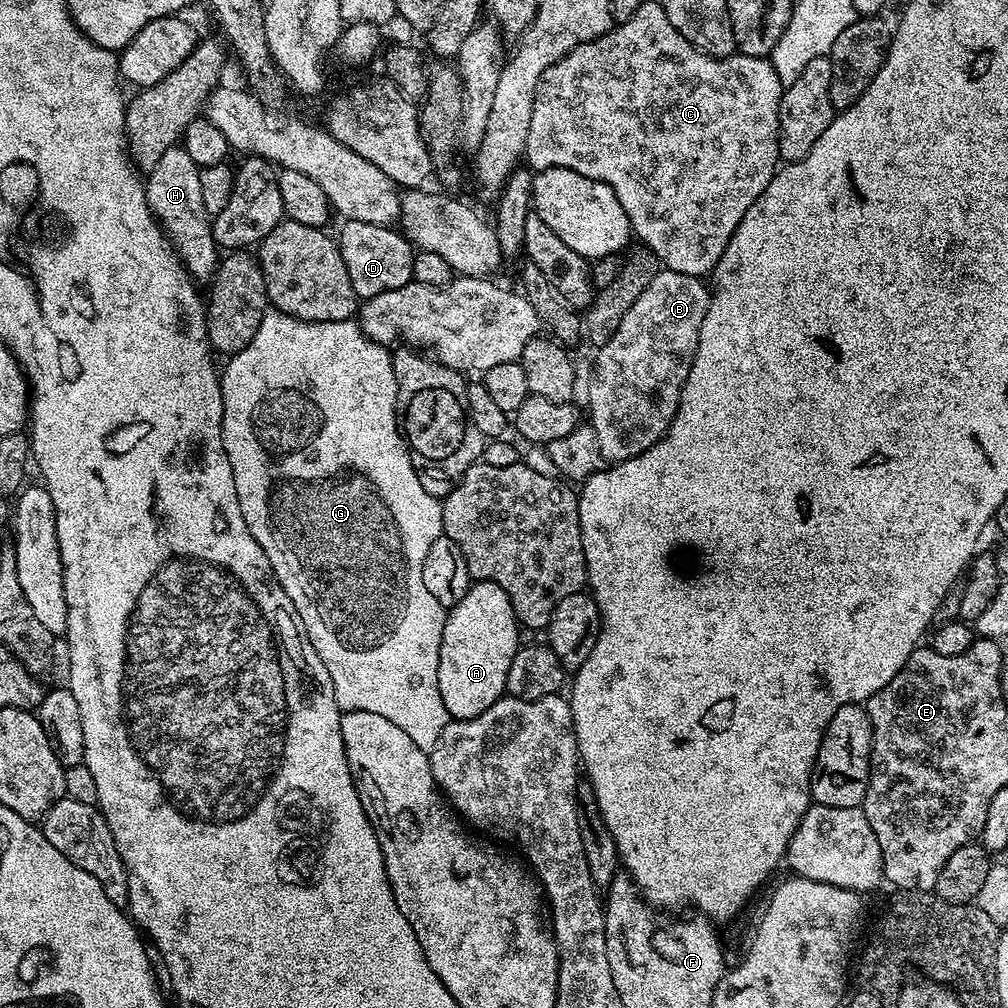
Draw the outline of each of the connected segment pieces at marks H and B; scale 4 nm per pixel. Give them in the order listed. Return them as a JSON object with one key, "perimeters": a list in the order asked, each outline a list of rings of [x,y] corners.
{"perimeters":[[[[184,147],[171,148],[158,158],[158,162],[154,162],[147,173],[144,189],[153,216],[159,220],[164,235],[171,240],[188,273],[197,282],[208,282],[215,276],[218,267],[218,245],[212,237],[212,220],[206,206],[202,206],[200,170]]],[[[664,268],[652,279],[650,286],[646,286],[646,290],[642,290],[642,294],[638,294],[638,302],[634,302],[634,306],[630,306],[630,310],[626,310],[618,330],[614,330],[613,337],[605,344],[599,345],[597,352],[600,353],[597,354],[596,361],[592,364],[592,377],[588,380],[588,412],[592,415],[590,423],[594,434],[598,434],[598,447],[602,449],[605,461],[619,462],[634,458],[638,454],[650,450],[650,446],[654,446],[663,436],[667,436],[670,422],[674,422],[674,414],[680,405],[682,386],[690,374],[690,366],[694,362],[694,354],[698,350],[698,334],[702,330],[702,318],[706,318],[709,295],[709,285],[701,277],[678,274],[674,270]]]]}

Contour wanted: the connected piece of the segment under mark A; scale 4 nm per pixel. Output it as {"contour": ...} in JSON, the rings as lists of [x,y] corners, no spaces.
{"contour":[[[492,580],[475,581],[462,602],[447,609],[438,658],[438,694],[442,694],[442,706],[451,719],[478,718],[505,695],[506,674],[510,674],[510,662],[522,644],[519,631],[506,590]]]}

